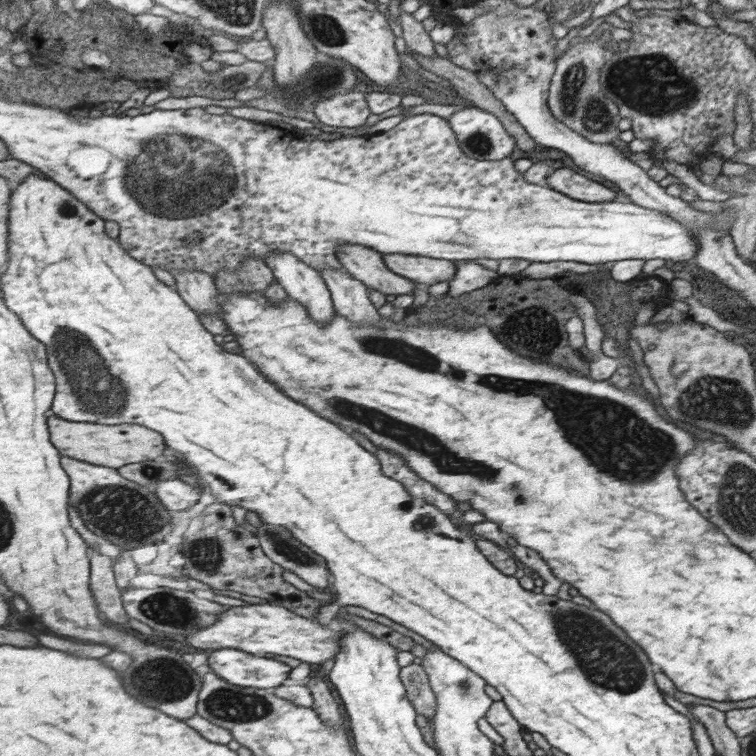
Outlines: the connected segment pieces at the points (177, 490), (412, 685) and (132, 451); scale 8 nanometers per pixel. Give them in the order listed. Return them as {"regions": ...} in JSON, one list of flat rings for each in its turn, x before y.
{"regions":[[[180,479,161,480,150,487,160,502,170,511,181,512,198,502,203,494,202,485,188,485]],[[411,663,403,668,401,680,406,685,408,697,414,704,418,714,422,714,429,720,429,725,423,730,425,740,430,746,434,746,435,738,430,722,436,714,436,695,429,683,428,675,422,665]],[[56,414,49,417,53,443,61,449,62,454,97,464,119,469,126,464,157,459,166,448,165,439,154,429,140,426,140,424,110,424,77,423,66,420]]]}

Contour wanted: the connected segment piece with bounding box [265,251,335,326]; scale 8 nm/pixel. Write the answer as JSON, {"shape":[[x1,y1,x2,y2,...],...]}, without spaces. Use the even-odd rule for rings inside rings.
{"shape":[[274,251,265,260,265,264,273,269,278,284,285,288,290,300,296,300,300,306,308,309,316,324,330,324,335,309,332,294,321,273,304,264,291,252]]}

